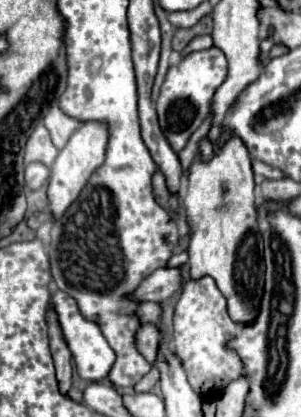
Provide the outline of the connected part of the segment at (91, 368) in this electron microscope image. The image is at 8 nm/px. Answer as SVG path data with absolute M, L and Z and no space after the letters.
M56 291L52 295L52 303L56 307L64 337L68 339L68 347L70 347L70 353L72 353L72 359L74 359L78 375L82 379L86 379L86 381L96 381L96 377L108 377L108 373L110 373L110 369L112 369L112 365L116 361L116 353L108 345L108 341L104 339L100 327L94 321L88 321L88 319L84 319L80 315L80 311L76 307L76 301L68 293Z

